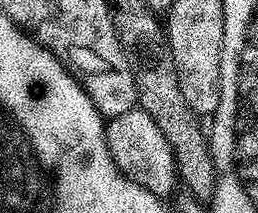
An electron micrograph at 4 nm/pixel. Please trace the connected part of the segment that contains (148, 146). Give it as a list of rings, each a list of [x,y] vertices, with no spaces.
[[[140,109],[121,113],[119,117],[108,120],[105,136],[115,165],[119,165],[128,179],[134,179],[139,185],[143,185],[143,189],[162,197],[168,197],[173,186],[178,186],[179,176],[173,150],[171,145],[167,145],[167,137],[163,137],[159,125],[155,125],[151,113]]]

